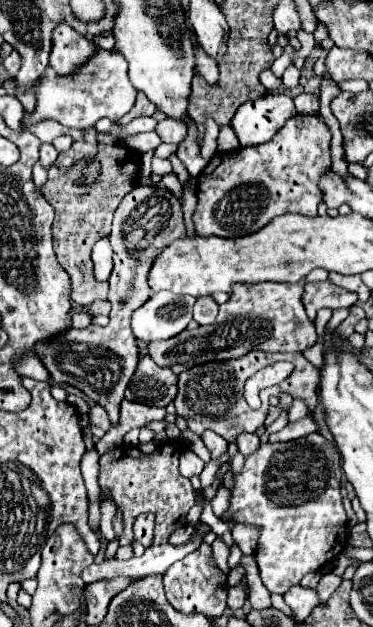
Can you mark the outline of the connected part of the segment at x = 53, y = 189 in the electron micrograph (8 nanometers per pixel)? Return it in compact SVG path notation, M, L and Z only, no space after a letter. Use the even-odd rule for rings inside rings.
M100 145L94 161L100 163L100 175L90 185L86 183L74 185L74 179L76 181L82 179L80 171L70 169L70 173L62 177L56 165L52 165L52 169L48 171L48 183L42 189L44 197L48 197L48 203L56 211L54 225L52 225L56 257L58 257L58 263L64 267L64 271L70 275L70 281L72 281L70 297L80 307L88 307L96 299L108 297L108 283L94 279L92 248L100 237L110 234L114 209L118 207L120 199L132 189L132 183L138 177L138 153L134 153L132 149L126 149L124 145L114 145L114 147Z

